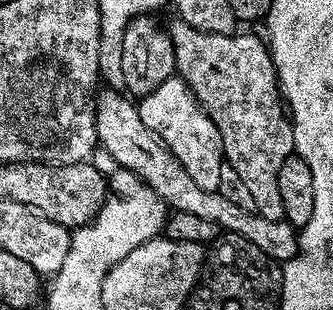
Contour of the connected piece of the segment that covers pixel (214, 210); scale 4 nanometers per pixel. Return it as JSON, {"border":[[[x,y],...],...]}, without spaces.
{"border":[[[113,88],[102,89],[96,99],[95,123],[98,147],[104,149],[116,161],[118,167],[134,172],[147,186],[153,188],[170,209],[193,212],[193,216],[212,221],[226,233],[244,236],[245,240],[249,240],[280,264],[291,261],[299,252],[296,227],[286,219],[268,220],[253,210],[245,210],[230,195],[218,190],[201,189],[161,140],[160,134],[146,127],[136,103],[130,97]]]}

